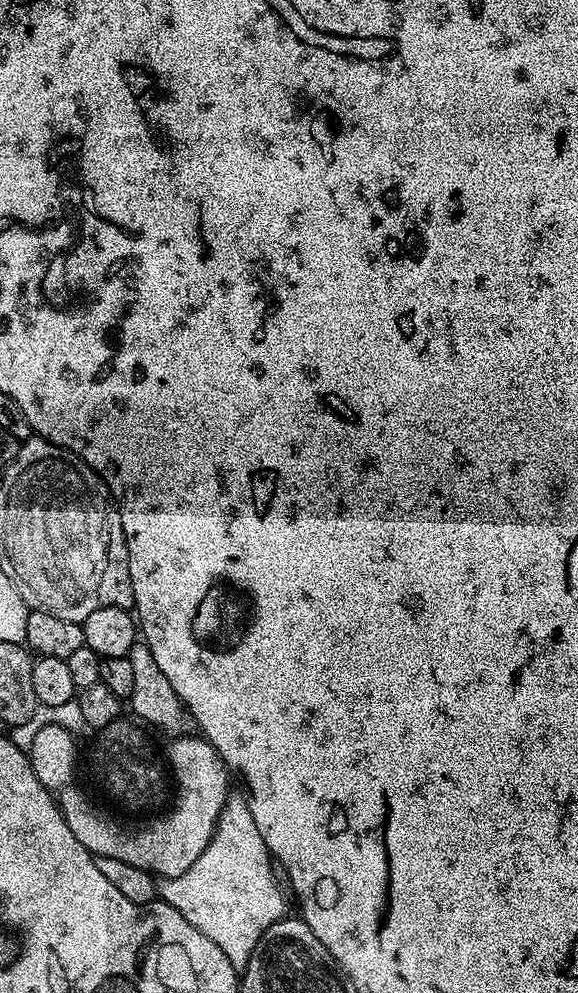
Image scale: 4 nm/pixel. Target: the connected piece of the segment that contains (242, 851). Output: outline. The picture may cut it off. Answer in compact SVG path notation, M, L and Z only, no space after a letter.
M232 794L222 806L214 834L206 850L198 854L198 862L186 874L161 879L158 896L178 910L194 930L202 930L240 970L250 962L250 954L254 954L262 934L286 916L284 896L276 885L272 868L273 857L266 842L262 842L262 834L258 834L258 826L254 826L247 799Z

